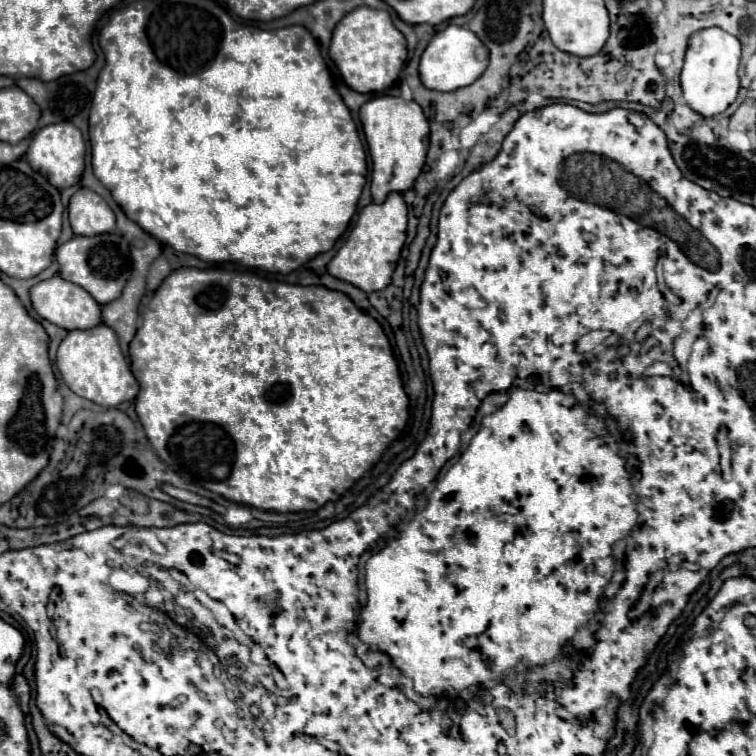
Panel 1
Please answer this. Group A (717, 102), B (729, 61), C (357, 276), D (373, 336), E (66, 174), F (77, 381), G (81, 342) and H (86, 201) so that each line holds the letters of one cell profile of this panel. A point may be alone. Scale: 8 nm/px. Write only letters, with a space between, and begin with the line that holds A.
A B
C
D
E
F G
H

